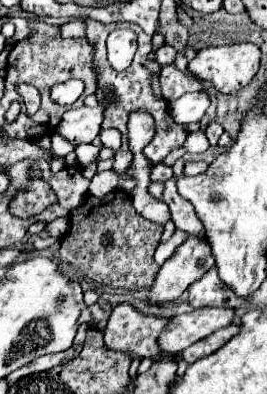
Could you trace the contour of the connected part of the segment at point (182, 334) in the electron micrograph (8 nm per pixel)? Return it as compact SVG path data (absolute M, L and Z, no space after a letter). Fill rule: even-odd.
M194 309L192 313L178 315L158 335L158 347L168 355L178 355L192 343L204 339L212 331L218 331L230 325L234 311L226 309Z

